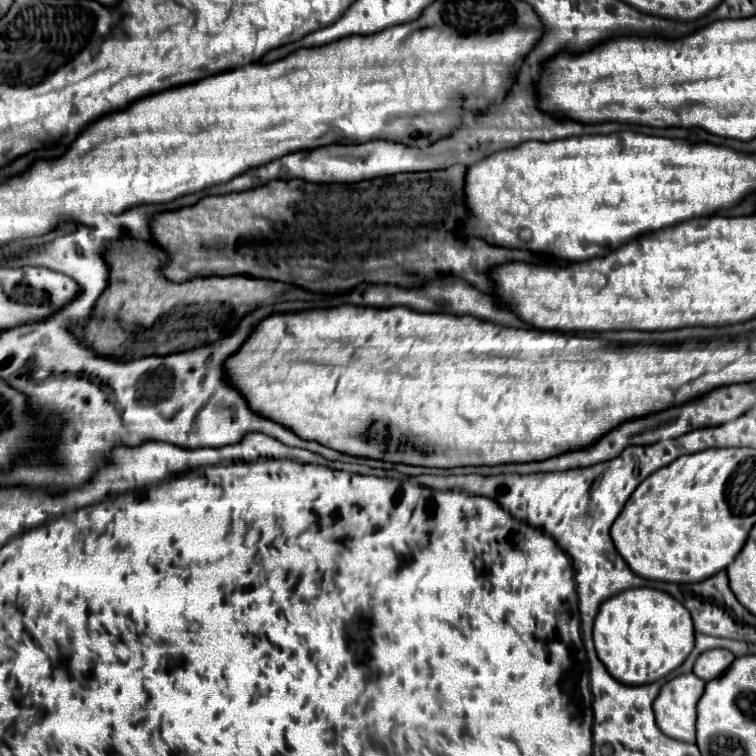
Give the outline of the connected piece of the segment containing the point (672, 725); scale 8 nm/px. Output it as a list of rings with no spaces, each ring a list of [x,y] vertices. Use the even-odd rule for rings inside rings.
[[[682,674],[666,682],[654,702],[658,728],[676,740],[696,742],[696,704],[706,682],[696,674]]]

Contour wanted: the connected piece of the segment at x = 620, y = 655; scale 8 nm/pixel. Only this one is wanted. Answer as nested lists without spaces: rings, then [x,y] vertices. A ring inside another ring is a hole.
[[[630,588],[608,598],[594,620],[598,658],[610,676],[622,684],[648,684],[676,670],[694,648],[694,622],[690,612],[668,592]]]

